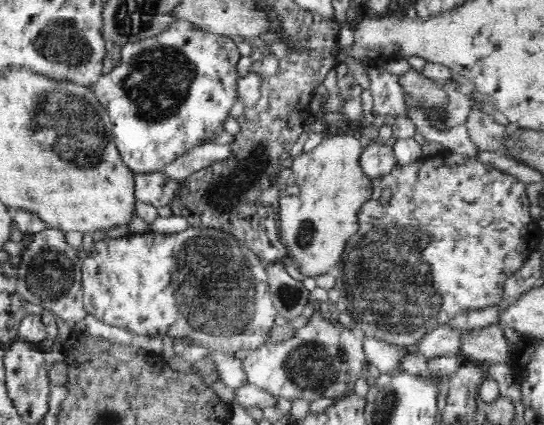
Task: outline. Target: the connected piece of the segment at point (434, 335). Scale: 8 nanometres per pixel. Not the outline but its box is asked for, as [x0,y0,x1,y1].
[414,323,462,359]

